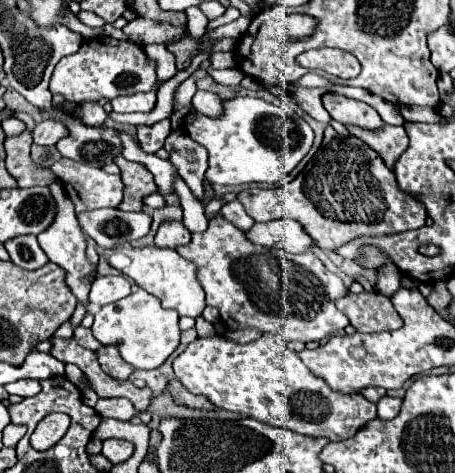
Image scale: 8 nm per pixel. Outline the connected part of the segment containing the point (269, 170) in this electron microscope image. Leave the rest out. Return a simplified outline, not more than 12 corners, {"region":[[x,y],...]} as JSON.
{"region":[[243,96],[185,132],[211,184],[275,184],[313,144],[291,106]]}

